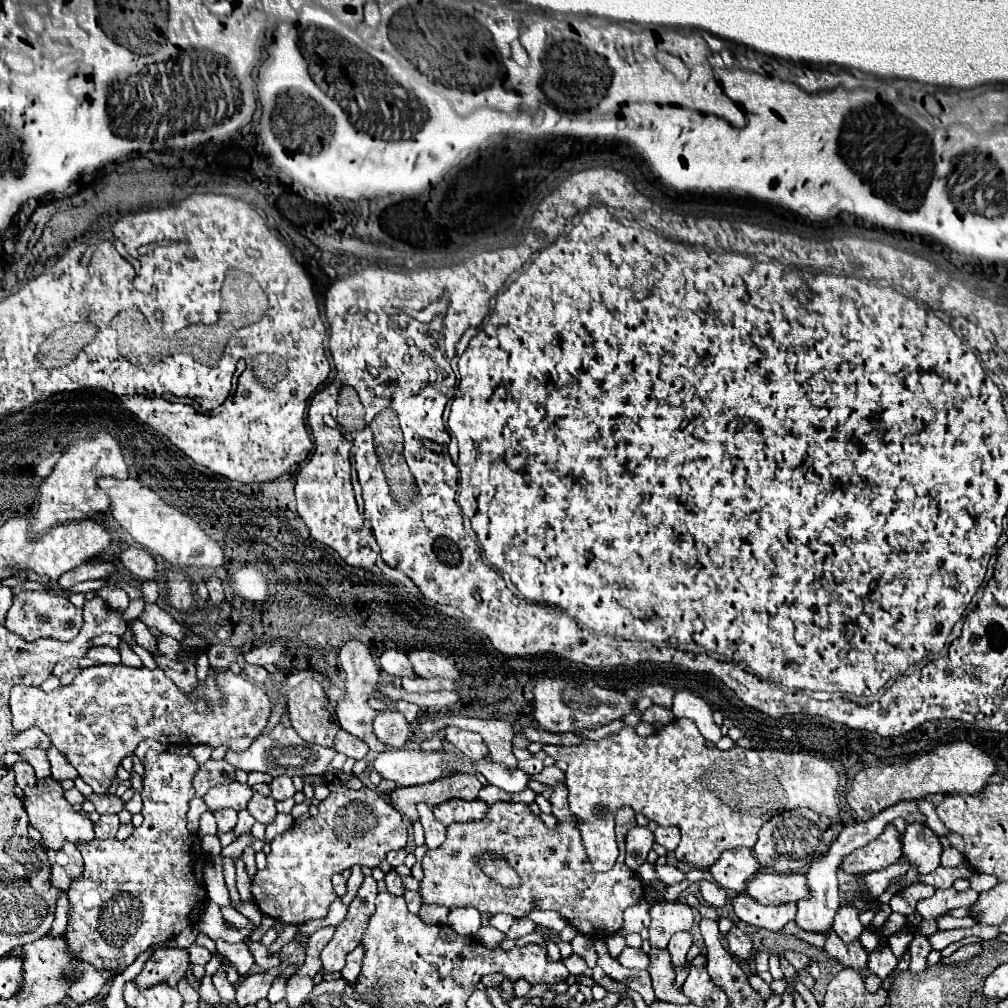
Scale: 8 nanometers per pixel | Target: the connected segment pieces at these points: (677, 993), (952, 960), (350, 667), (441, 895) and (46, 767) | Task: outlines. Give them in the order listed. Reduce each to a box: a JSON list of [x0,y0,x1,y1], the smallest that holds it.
[[650,949,686,1003],[940,943,982,965],[336,641,384,753],[420,783,644,937],[20,749,50,779]]

